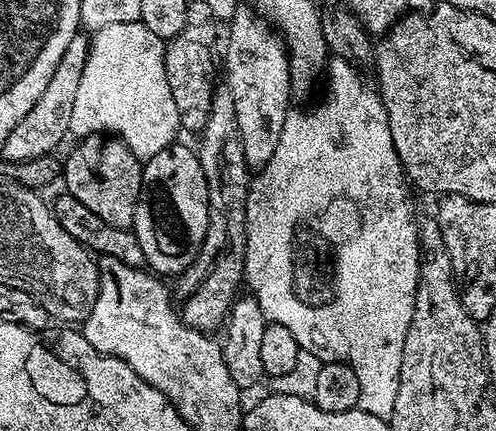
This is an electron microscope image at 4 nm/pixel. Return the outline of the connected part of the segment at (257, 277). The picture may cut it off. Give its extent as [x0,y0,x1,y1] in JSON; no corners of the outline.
[243,56,419,385]

